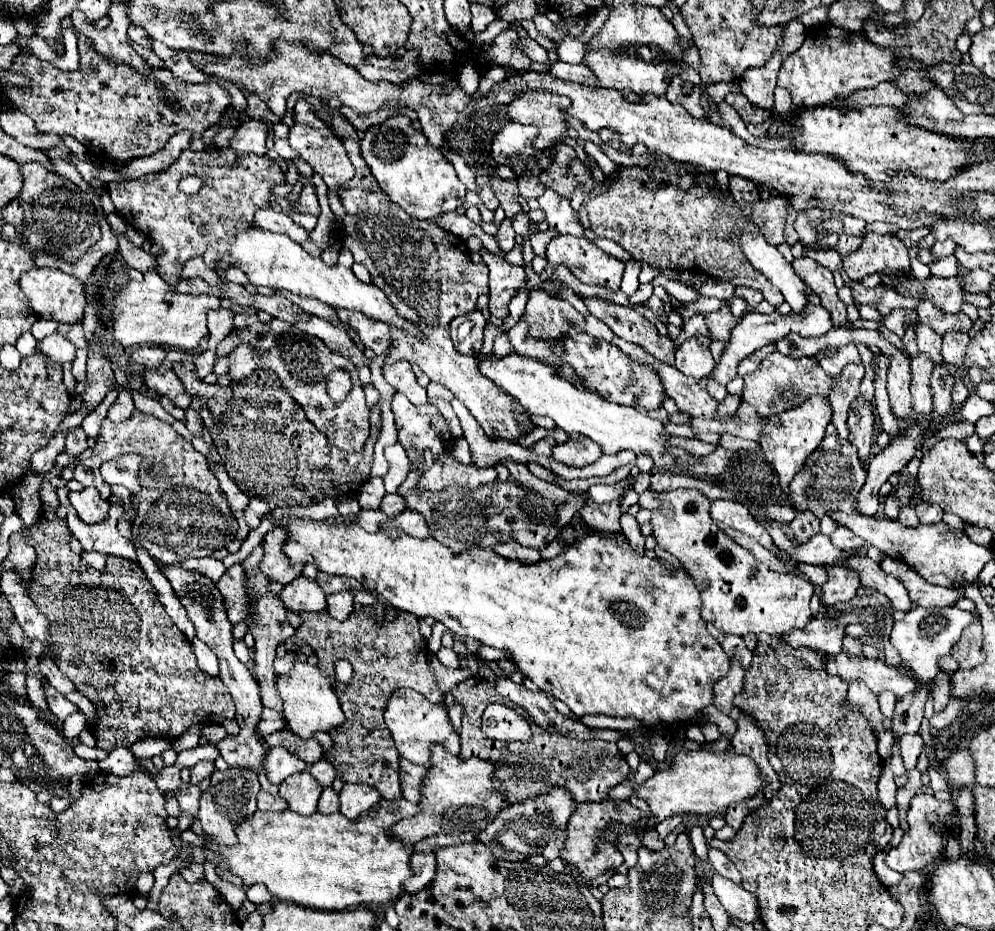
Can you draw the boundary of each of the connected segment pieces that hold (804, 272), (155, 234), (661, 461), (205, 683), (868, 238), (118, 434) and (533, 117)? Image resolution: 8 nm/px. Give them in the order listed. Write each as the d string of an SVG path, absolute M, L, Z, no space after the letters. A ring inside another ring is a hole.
M801 256L793 260L793 270L803 278L803 282L821 298L821 306L827 308L833 322L837 326L849 326L845 318L845 304L837 296L837 288L833 284L831 270L823 268L819 262L811 260L809 256Z
M211 146L201 152L183 150L179 154L179 158L167 170L157 172L157 174L147 174L133 182L111 182L111 184L107 184L107 192L109 192L117 212L133 228L143 232L147 240L151 240L153 244L163 248L163 252L155 256L155 260L157 260L155 270L169 286L175 288L181 280L181 270L189 258L203 256L203 252L207 252L209 247L220 253L229 252L231 236L235 236L235 232L247 232L247 228L253 228L255 212L259 208L271 206L271 198L273 198L271 188L275 188L279 184L285 184L285 176L279 166L271 164L271 160L267 156L255 156L255 154L239 156L239 154L231 152L231 148ZM185 176L199 176L205 182L205 186L197 194L187 196L179 190L179 180Z
M509 354L501 360L497 360L495 356L477 360L477 368L499 390L517 398L517 402L529 414L549 416L567 434L579 432L579 434L591 438L593 442L597 442L601 446L603 454L615 454L619 450L633 450L637 456L647 454L647 456L651 456L655 470L675 470L675 468L685 470L687 466L701 464L699 456L693 456L687 450L669 444L671 436L665 432L665 426L659 420L653 420L647 414L641 414L629 406L609 404L603 398L599 398L597 394L569 384L569 380L563 380L561 376L557 376L557 372L551 366L545 366L535 360L525 360L523 356Z
M45 504L39 526L27 528L27 540L37 550L37 564L29 586L31 598L49 618L51 648L59 652L57 666L75 684L75 688L95 704L97 720L93 724L93 736L97 738L97 748L111 752L117 746L131 746L143 736L175 740L201 722L221 724L235 718L235 704L225 684L199 670L191 642L167 616L139 562L109 556L103 570L87 566L79 554L69 548L69 530L59 520L55 508ZM99 672L103 672L103 676L107 676L107 672L115 672L115 684L99 688L99 680L95 680Z
M867 232L857 252L843 258L843 268L853 280L883 272L883 270L911 270L911 258L907 246L893 234L881 236Z
M135 410L129 420L119 424L105 418L91 458L77 462L73 478L81 486L95 486L101 498L107 500L111 498L111 490L103 482L99 466L119 454L129 452L139 452L145 456L141 466L142 474L144 473L143 492L133 496L133 504L137 510L137 518L133 520L133 536L151 556L155 556L155 560L173 564L187 558L213 556L215 550L227 548L227 544L235 540L237 520L231 512L225 492L219 488L217 478L207 468L205 456L197 452L193 444L177 434L169 424L153 415L141 414L139 410ZM152 462L161 470L164 468L166 476L149 478L145 469Z
M525 92L507 106L507 116L513 122L535 124L539 128L535 148L545 150L567 138L567 112L563 112L567 104L569 98L551 92Z

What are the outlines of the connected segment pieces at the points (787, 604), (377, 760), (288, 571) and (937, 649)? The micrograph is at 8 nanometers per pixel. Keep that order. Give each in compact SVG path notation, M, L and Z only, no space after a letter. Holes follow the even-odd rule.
M679 488L679 490L671 490L663 494L647 490L639 496L639 506L649 508L653 514L651 524L653 524L653 536L657 538L657 544L669 554L673 554L681 562L681 566L693 576L703 600L701 618L713 624L717 630L725 634L737 634L737 636L767 632L769 636L783 638L787 636L787 632L793 632L795 628L805 628L813 620L813 614L809 610L813 584L801 576L773 572L769 566L759 562L749 550L729 540L729 536L723 534L723 530L711 520L709 500L699 490Z
M383 602L373 606L355 604L355 610L345 622L331 618L327 612L303 614L301 626L295 628L295 634L285 642L285 648L287 652L299 652L303 646L311 646L317 652L319 669L335 684L347 718L341 732L331 732L333 748L325 752L325 758L335 764L343 782L369 784L377 788L385 800L403 798L399 780L399 752L393 744L389 728L383 722L387 700L397 688L413 688L433 704L441 704L443 698L435 672L429 666L429 650L419 632L417 616L399 610L393 622L385 622ZM337 658L345 658L353 664L355 674L349 684L335 677L334 662Z
M273 528L265 534L265 544L263 544L265 556L261 562L261 570L271 580L285 586L301 574L305 564L291 564L287 560L287 556L283 556L283 536L287 536L287 532L283 532L283 528Z
M957 606L951 608L911 608L901 622L895 622L891 630L891 644L899 650L903 662L915 672L921 684L927 684L939 674L939 658L947 656L959 636L971 620L977 620L973 612L965 612Z

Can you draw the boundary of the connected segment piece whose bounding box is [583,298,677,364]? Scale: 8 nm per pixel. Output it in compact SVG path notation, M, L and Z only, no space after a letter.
M583 298L589 312L603 320L623 340L639 344L643 350L653 354L657 360L673 364L677 344L671 336L661 336L651 320L635 312L633 308L619 306L601 298Z

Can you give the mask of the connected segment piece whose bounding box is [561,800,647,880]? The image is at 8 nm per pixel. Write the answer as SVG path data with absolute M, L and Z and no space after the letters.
M605 800L605 802L577 804L577 810L573 812L573 816L571 816L569 824L567 824L567 840L565 840L565 846L561 850L561 860L567 862L567 864L577 866L579 874L585 880L593 880L593 878L605 874L607 868L621 866L623 856L619 854L619 850L613 846L611 840L605 840L605 832L613 824L639 826L639 822L643 818L647 818L647 814L641 812L639 808L633 808L627 800Z

